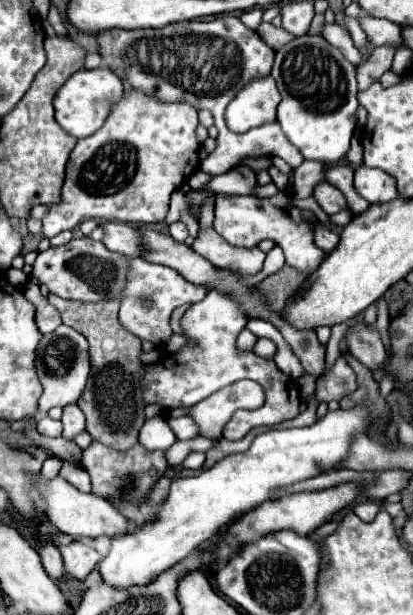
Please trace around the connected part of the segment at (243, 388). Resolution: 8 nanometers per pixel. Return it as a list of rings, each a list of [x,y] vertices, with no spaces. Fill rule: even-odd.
[[[254,381],[232,383],[202,403],[188,409],[188,415],[198,421],[200,435],[216,441],[222,435],[222,427],[238,409],[258,409],[264,403],[264,391]]]

